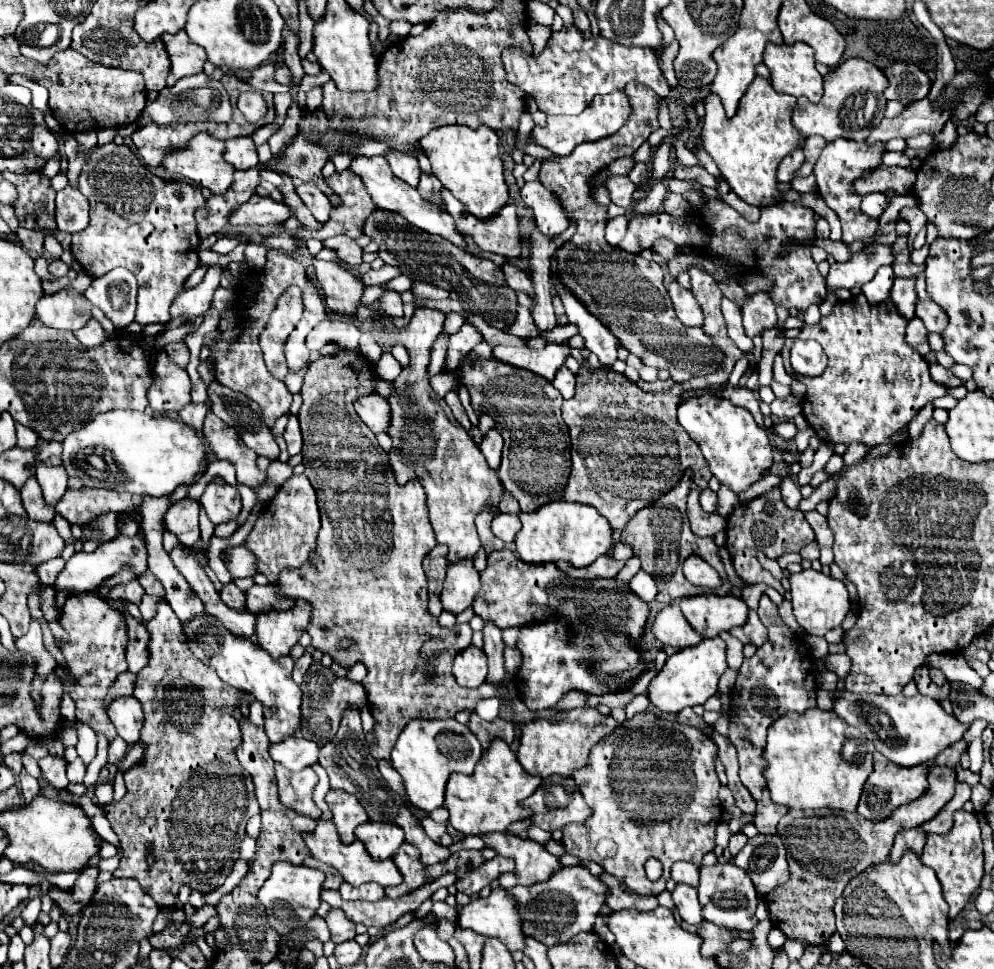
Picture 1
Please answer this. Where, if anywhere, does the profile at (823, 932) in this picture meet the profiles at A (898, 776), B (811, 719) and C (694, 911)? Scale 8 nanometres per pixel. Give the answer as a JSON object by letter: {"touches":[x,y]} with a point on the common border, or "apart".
{"A":{"touches":[899,806]},"B":{"touches":[845,811]},"C":"apart"}

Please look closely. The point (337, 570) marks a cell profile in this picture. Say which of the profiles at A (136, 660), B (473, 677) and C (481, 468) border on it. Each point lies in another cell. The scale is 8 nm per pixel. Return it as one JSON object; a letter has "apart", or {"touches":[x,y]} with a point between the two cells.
{"A":"apart","B":{"touches":[455,676]},"C":{"touches":[424,494]}}

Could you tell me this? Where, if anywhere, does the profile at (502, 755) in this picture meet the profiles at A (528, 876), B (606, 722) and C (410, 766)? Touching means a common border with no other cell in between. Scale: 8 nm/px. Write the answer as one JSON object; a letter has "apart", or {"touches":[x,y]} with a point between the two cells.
{"A":{"touches":[493,832]},"B":{"touches":[523,767]},"C":{"touches":[460,773]}}

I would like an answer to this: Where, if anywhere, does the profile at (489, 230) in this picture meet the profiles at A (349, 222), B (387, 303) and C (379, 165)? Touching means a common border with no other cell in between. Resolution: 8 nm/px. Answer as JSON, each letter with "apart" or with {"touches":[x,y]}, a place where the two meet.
{"A":"apart","B":"apart","C":{"touches":[496,253]}}

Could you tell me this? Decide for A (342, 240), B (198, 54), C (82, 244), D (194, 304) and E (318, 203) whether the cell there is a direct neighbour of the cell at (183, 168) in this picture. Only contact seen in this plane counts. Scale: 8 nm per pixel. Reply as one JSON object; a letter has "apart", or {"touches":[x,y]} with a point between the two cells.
{"A":"apart","B":"apart","C":{"touches":[194,183]},"D":"apart","E":"apart"}

